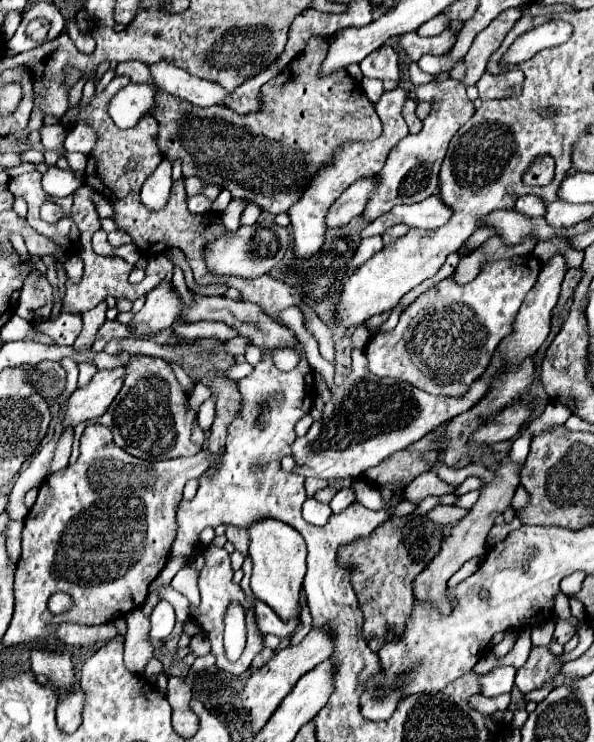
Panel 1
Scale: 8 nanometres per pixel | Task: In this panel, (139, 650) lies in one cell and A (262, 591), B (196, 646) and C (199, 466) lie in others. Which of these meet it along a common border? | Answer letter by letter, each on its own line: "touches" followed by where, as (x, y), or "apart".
A: apart
B: apart
C: touches (130, 611)

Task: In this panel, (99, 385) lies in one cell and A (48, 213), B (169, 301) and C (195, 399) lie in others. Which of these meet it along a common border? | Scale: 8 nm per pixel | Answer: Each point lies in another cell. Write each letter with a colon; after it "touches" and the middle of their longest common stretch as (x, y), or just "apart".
A: apart
B: apart
C: apart

